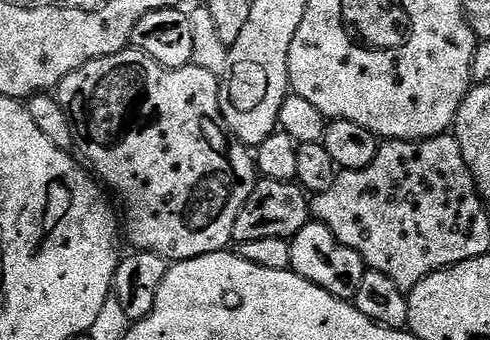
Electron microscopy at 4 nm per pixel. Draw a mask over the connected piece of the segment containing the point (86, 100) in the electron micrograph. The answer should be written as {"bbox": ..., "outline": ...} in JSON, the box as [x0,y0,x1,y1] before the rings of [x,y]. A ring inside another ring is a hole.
{"bbox":[55,49,259,263],"outline":[[[126,49],[111,57],[99,57],[87,65],[83,65],[83,69],[75,69],[75,73],[63,77],[63,81],[55,88],[55,98],[61,102],[61,108],[69,114],[69,119],[73,122],[73,141],[76,150],[78,152],[81,150],[82,156],[80,155],[80,158],[92,168],[96,178],[110,192],[112,192],[111,190],[117,191],[122,205],[125,206],[123,235],[128,246],[129,243],[133,246],[130,248],[155,253],[166,261],[182,263],[184,259],[194,259],[216,251],[226,250],[233,243],[233,230],[235,229],[235,220],[239,218],[239,209],[243,209],[247,197],[251,197],[251,189],[255,189],[259,172],[250,148],[234,138],[227,130],[225,123],[222,122],[220,89],[221,84],[218,76],[212,75],[207,69],[194,65],[171,69],[159,65],[159,61],[155,61],[150,55],[144,55],[142,51],[136,49]]]}

